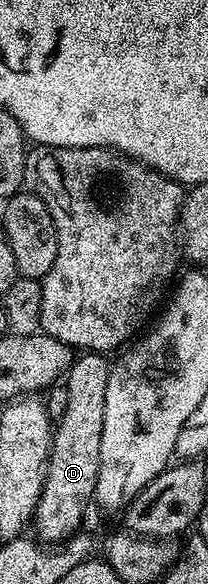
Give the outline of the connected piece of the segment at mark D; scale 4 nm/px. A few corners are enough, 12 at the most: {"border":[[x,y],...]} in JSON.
{"border":[[111,360],[71,362],[33,530],[61,543],[92,507]]}

